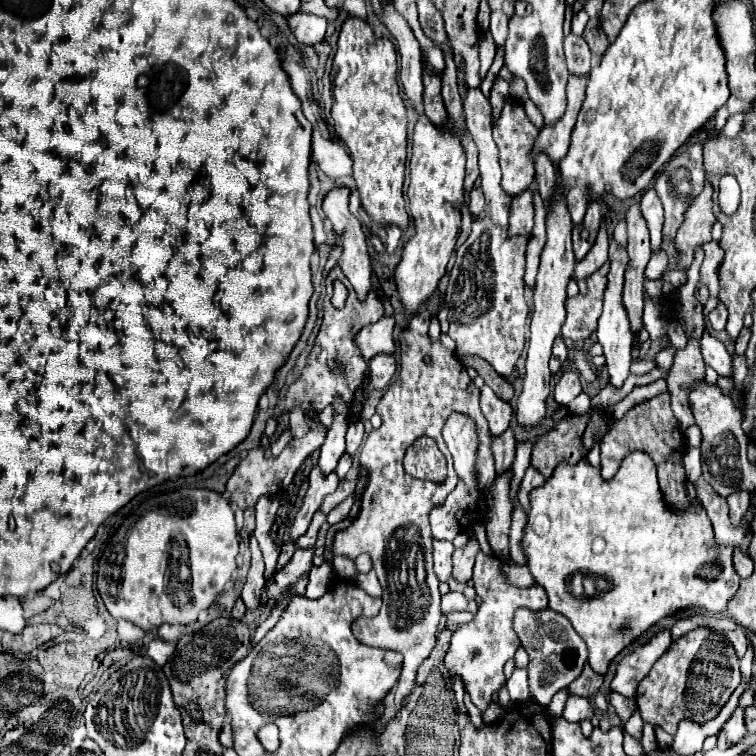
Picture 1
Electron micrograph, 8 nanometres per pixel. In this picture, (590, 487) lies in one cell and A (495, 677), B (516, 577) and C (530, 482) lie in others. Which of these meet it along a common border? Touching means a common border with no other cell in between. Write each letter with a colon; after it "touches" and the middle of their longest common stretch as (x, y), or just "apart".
A: touches (544, 592)
B: touches (530, 573)
C: touches (530, 495)

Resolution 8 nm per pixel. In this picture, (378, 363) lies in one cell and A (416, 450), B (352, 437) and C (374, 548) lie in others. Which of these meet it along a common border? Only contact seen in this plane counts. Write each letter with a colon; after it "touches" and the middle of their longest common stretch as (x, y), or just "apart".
A: apart
B: apart
C: touches (396, 374)

